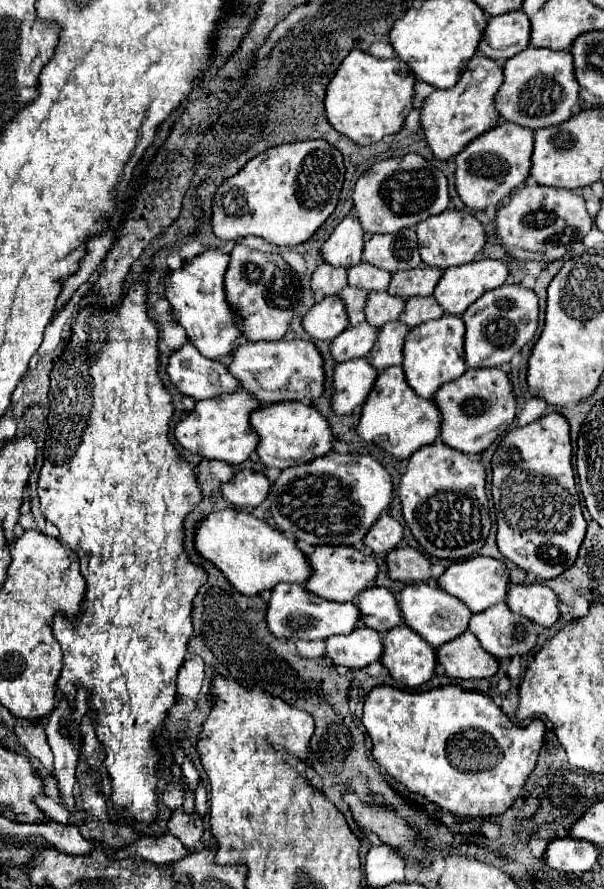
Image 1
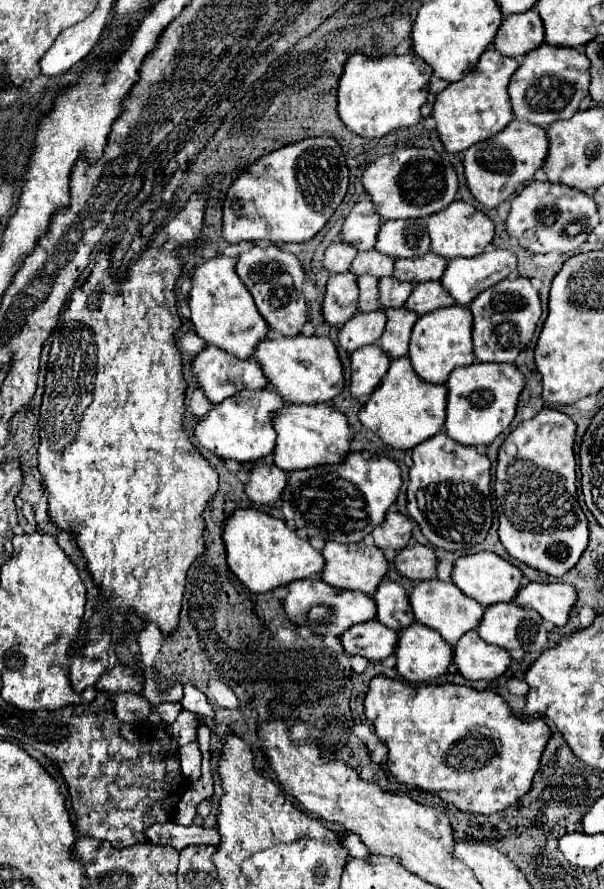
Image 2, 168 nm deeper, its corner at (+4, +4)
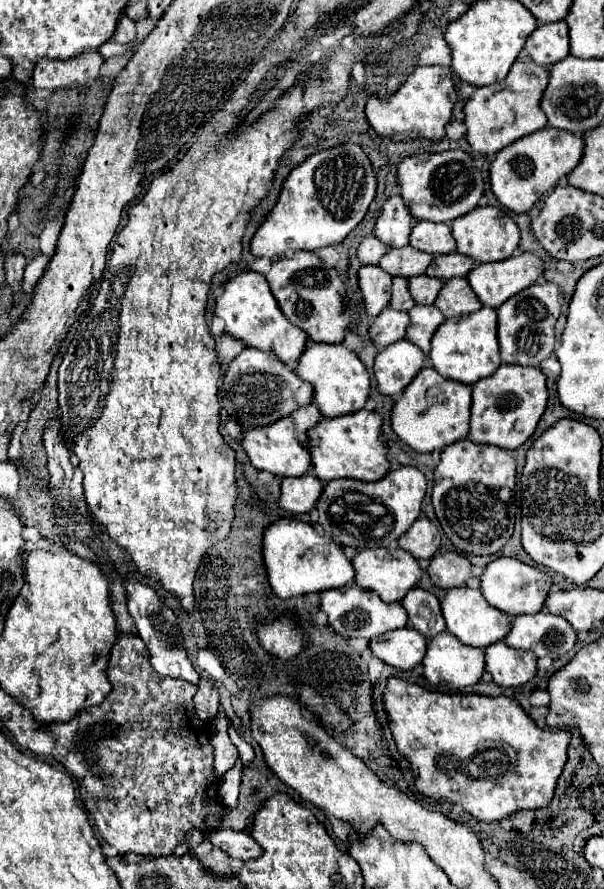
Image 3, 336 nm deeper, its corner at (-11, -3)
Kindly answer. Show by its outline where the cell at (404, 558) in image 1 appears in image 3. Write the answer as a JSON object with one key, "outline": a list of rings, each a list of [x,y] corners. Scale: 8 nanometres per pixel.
{"outline":[[[444,552],[444,554],[436,554],[430,560],[428,574],[438,588],[448,590],[448,588],[464,586],[464,582],[472,578],[472,564],[460,552]]]}

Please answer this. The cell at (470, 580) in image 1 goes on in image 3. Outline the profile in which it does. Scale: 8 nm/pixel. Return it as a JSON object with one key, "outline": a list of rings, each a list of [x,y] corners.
{"outline":[[[496,558],[486,566],[486,572],[482,574],[482,594],[484,598],[502,612],[510,616],[520,614],[536,614],[544,608],[546,596],[552,586],[552,578],[548,572],[542,572],[534,566],[528,566],[516,558]]]}

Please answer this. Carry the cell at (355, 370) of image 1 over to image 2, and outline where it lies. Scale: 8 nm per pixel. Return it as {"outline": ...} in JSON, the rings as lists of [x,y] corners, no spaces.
{"outline":[[[369,345],[353,351],[349,365],[349,375],[351,375],[349,387],[353,397],[367,399],[381,383],[383,375],[389,369],[389,363],[391,363],[389,357],[385,357],[379,345]]]}

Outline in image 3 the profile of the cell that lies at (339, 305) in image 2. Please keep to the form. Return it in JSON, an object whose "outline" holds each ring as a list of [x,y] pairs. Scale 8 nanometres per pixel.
{"outline":[[[368,264],[360,268],[358,282],[360,282],[360,292],[364,296],[364,302],[366,302],[366,314],[372,318],[378,316],[390,302],[392,276],[380,266]]]}

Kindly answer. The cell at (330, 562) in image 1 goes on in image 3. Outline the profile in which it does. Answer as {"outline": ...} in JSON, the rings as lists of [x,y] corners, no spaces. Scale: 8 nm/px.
{"outline":[[[402,548],[364,550],[364,552],[356,554],[352,564],[356,568],[356,584],[378,592],[384,602],[400,602],[406,596],[406,592],[418,584],[418,580],[422,576],[422,568],[420,568],[418,560]]]}

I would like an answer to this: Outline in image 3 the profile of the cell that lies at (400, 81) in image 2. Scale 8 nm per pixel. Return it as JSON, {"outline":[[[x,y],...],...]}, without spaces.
{"outline":[[[418,66],[390,100],[370,98],[366,106],[366,116],[380,136],[388,136],[392,140],[442,140],[446,136],[444,126],[452,120],[452,108],[456,102],[456,84],[448,66]]]}

